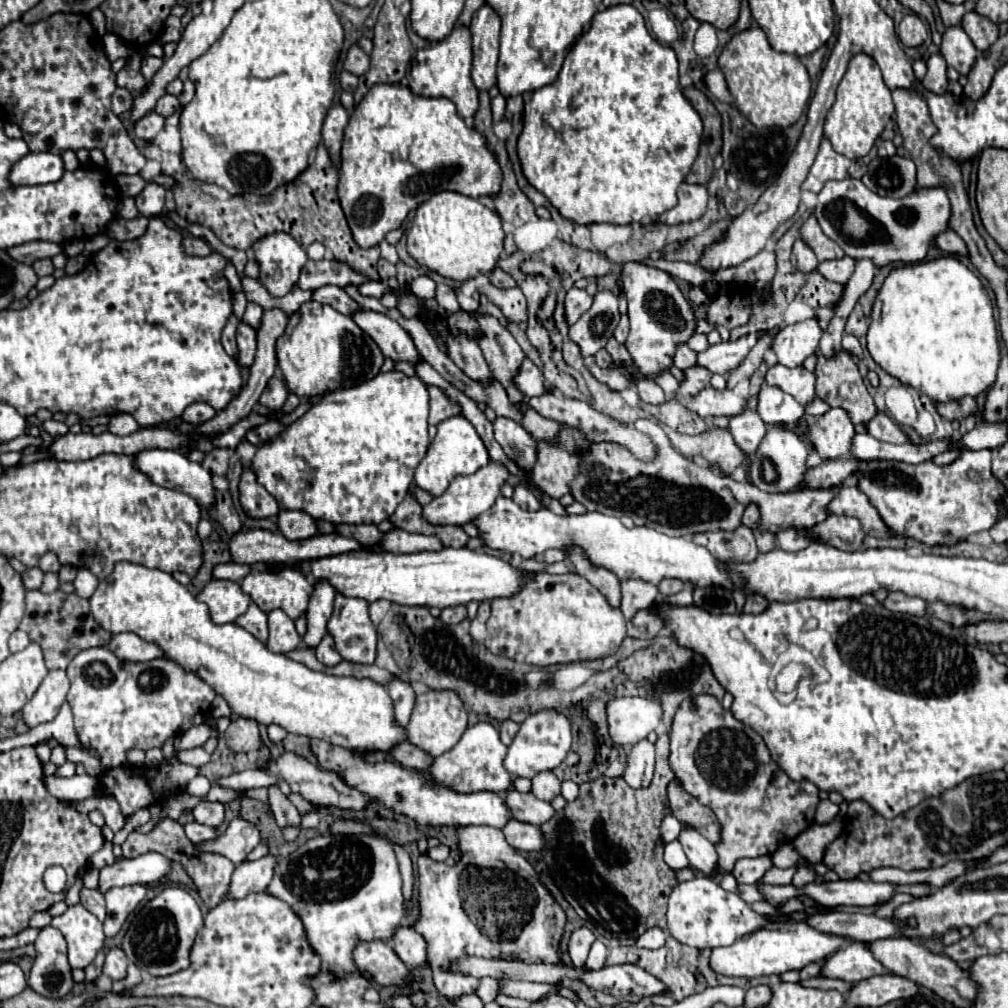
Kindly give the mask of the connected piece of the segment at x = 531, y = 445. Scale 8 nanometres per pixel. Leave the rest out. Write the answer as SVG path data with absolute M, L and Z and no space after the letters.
M497 417L493 421L493 431L495 431L495 441L503 447L509 459L513 459L523 469L533 467L537 455L535 441L517 421L507 417Z

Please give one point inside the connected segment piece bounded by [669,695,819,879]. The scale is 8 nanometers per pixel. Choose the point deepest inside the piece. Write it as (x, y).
(726, 765)

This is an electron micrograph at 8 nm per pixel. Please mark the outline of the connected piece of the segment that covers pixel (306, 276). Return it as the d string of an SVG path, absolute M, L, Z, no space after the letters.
M321 259L321 261L307 261L301 277L299 277L299 289L303 291L315 291L323 285L337 285L337 287L345 287L345 285L361 285L363 281L367 281L365 275L355 273L347 263L339 263L335 259Z

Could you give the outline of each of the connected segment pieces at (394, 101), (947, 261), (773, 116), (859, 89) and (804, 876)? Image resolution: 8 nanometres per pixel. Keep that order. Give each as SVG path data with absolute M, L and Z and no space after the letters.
M375 85L349 117L341 147L337 195L353 239L363 249L379 245L389 231L399 229L411 207L417 209L423 201L431 199L433 193L457 191L469 197L491 197L499 193L499 187L501 169L495 157L485 149L485 137L465 127L449 99L417 97L401 85Z
M949 255L897 267L885 277L885 283L873 303L867 349L875 363L889 375L897 377L903 385L911 385L933 401L945 403L965 395L975 397L995 383L1001 360L998 338L993 305L983 283L957 257Z
M749 27L731 37L719 55L719 69L725 75L733 107L755 127L791 127L811 97L811 79L797 55L771 49L761 27Z
M865 53L853 55L837 87L837 99L827 113L825 137L831 141L837 153L845 155L847 159L861 159L871 151L877 137L883 133L887 121L891 119L893 111L895 105L891 101L891 91L883 83L877 63Z
M797 865L797 867L799 867L799 871L797 871L795 877L793 877L793 885L801 889L801 887L805 887L807 883L813 881L813 875L815 875L815 873L813 873L809 867L805 867L805 865Z

